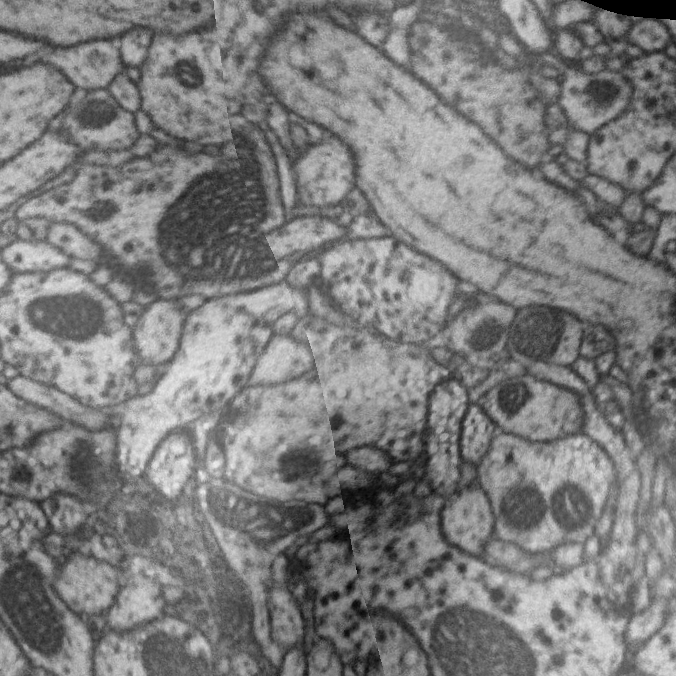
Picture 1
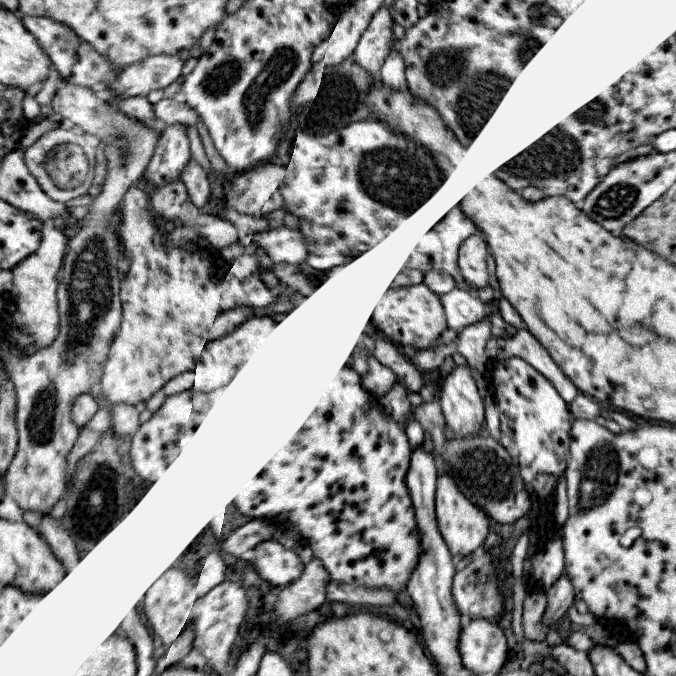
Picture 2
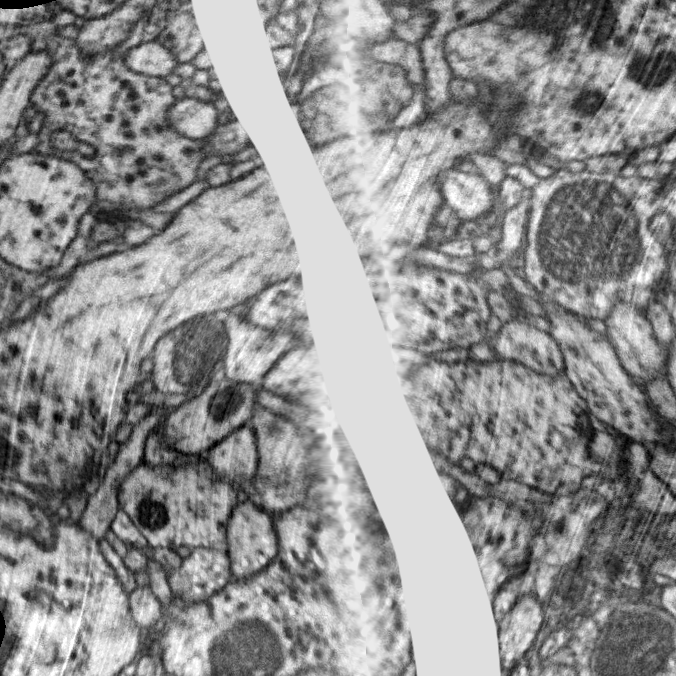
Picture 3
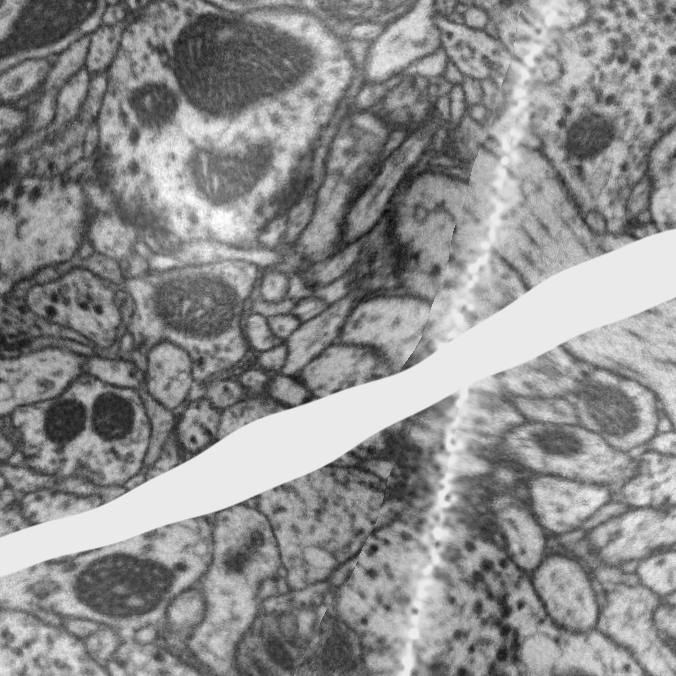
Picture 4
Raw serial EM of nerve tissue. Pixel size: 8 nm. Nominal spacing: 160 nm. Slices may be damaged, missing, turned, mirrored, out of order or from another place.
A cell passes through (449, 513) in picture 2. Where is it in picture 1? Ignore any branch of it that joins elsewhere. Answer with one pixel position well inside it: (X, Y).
(467, 519)

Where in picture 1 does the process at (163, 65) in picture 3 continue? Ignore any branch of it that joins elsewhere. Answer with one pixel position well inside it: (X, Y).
(649, 35)

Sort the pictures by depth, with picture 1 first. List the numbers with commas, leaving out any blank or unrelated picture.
1, 3, 4, 2

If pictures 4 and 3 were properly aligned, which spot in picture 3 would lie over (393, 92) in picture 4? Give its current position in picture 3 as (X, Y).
(394, 82)

